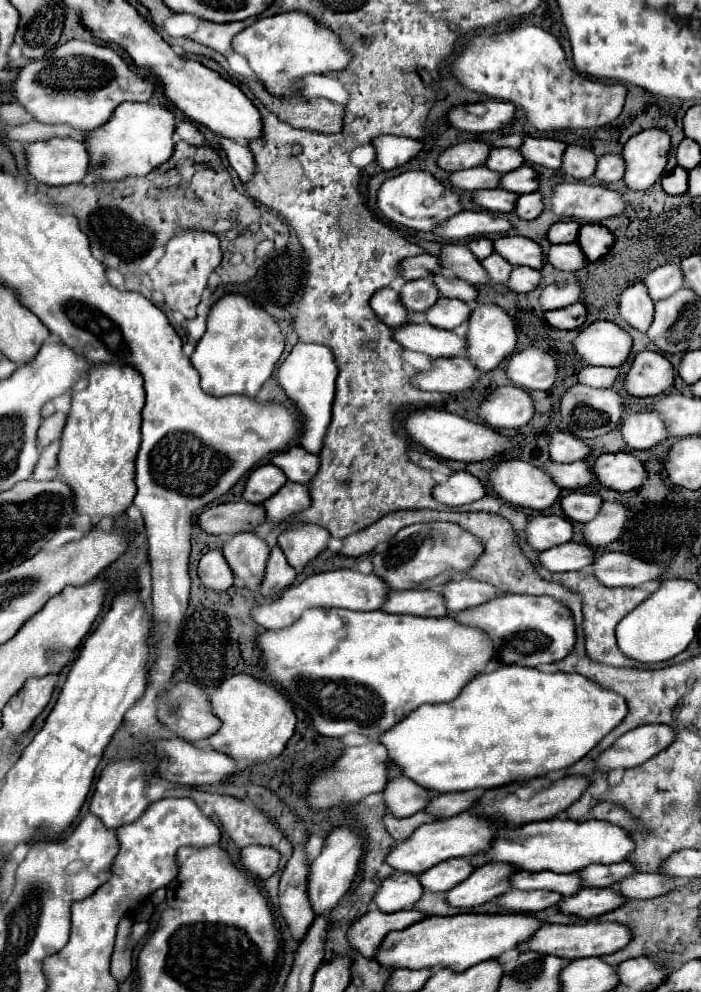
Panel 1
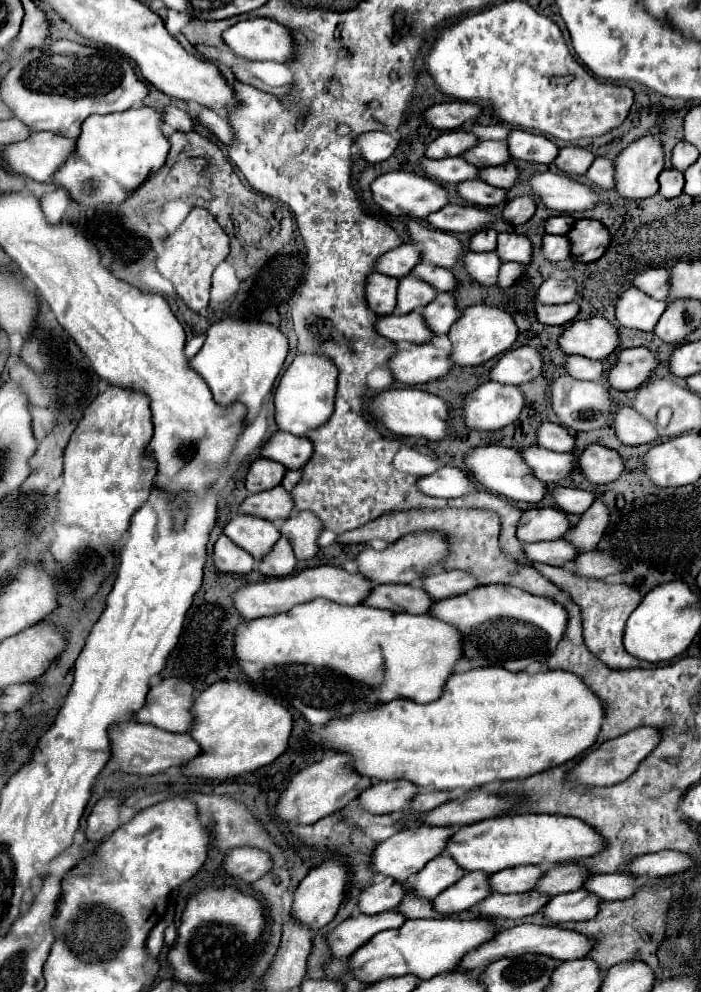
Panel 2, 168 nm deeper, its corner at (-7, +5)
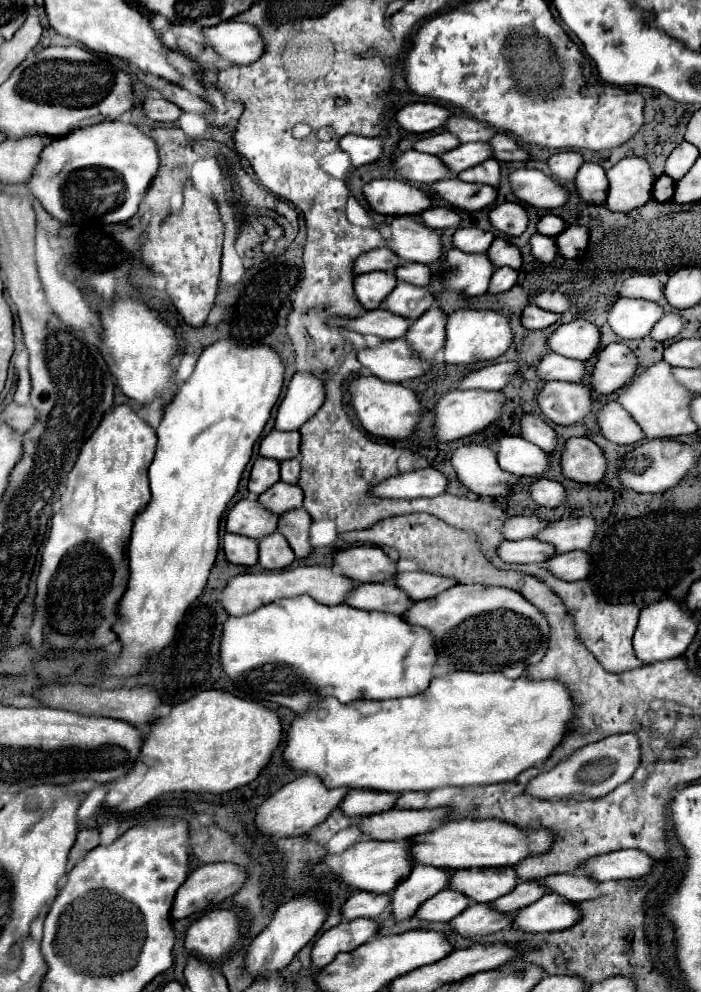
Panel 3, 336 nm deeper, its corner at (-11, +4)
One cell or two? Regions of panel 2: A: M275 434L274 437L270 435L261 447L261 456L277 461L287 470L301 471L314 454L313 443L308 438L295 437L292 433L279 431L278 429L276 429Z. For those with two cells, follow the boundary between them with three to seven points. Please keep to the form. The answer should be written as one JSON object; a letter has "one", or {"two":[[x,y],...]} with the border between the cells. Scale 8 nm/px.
{"A":"one"}

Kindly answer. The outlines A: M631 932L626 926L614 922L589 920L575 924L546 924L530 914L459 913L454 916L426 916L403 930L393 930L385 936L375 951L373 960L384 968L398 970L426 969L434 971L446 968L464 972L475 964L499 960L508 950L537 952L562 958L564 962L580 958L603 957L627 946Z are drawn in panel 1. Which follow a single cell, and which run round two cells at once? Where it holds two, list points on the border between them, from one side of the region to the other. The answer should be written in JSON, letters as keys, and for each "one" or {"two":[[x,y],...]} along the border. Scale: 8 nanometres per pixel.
{"A":{"two":[[544,923],[533,935],[524,939],[516,949]]}}

